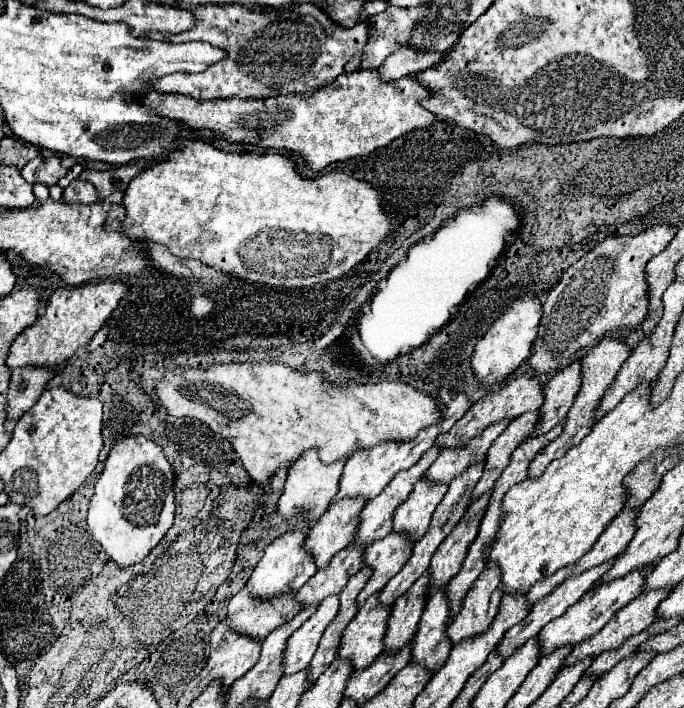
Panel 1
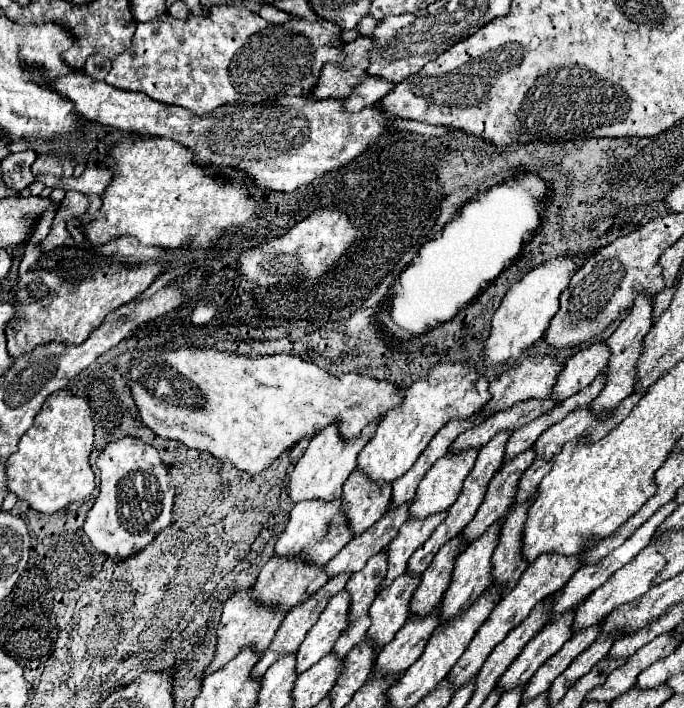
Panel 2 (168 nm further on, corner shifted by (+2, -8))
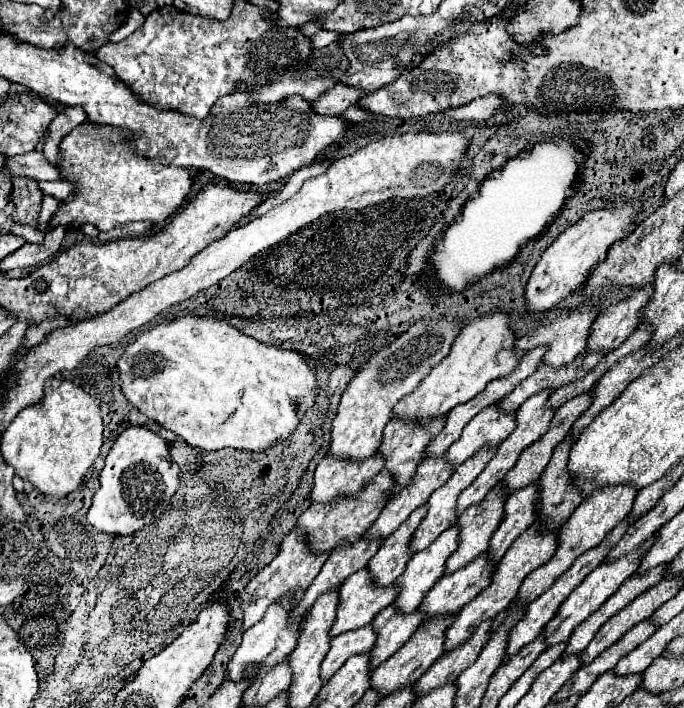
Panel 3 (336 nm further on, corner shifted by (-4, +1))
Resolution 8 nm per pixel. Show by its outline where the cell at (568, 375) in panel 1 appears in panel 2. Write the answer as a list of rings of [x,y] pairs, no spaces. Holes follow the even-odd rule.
[[[605,342],[591,344],[579,352],[575,352],[565,370],[559,374],[557,384],[553,386],[553,396],[557,402],[577,394],[581,388],[589,386],[597,374],[603,374],[609,360],[609,346]]]

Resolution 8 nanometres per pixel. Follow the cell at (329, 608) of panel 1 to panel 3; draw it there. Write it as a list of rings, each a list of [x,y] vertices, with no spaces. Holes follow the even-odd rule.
[[[367,569],[353,573],[339,587],[337,613],[329,635],[335,637],[345,631],[369,625],[383,607],[393,603],[393,597],[395,597],[393,585],[387,589],[377,589]]]

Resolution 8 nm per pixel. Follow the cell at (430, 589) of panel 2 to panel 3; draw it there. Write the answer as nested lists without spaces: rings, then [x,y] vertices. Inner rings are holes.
[[[497,485],[491,489],[491,493],[479,503],[469,507],[459,519],[459,541],[455,553],[447,559],[445,575],[451,575],[453,571],[459,571],[463,565],[479,557],[483,551],[487,551],[487,541],[491,539],[491,533],[497,529],[501,517],[503,517],[503,501],[507,499],[505,491]]]

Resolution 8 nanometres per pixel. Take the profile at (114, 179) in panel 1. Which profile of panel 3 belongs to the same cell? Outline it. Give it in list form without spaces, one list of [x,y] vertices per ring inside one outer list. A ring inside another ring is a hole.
[[[31,151],[25,155],[15,155],[7,159],[7,167],[11,171],[11,177],[17,175],[25,175],[25,177],[33,177],[37,181],[55,181],[61,179],[61,171],[51,165],[41,151]]]

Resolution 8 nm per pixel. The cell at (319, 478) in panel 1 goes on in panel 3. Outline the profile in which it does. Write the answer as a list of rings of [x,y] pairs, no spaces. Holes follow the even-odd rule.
[[[453,317],[441,321],[423,319],[411,325],[409,331],[397,337],[393,343],[377,351],[369,363],[365,363],[363,369],[351,379],[341,395],[341,403],[331,425],[331,445],[327,455],[347,461],[363,461],[373,457],[375,449],[379,447],[383,427],[391,421],[393,405],[419,387],[431,367],[435,367],[449,353],[457,335],[459,327],[455,325]]]

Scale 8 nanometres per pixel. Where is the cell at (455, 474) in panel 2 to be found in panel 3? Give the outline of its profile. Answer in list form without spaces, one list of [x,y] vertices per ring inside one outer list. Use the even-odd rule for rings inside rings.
[[[491,405],[491,409],[483,409],[483,413],[475,417],[475,421],[465,425],[459,441],[455,441],[447,449],[445,453],[447,465],[457,469],[459,465],[463,465],[463,461],[479,453],[479,449],[485,447],[495,449],[513,429],[515,429],[515,415],[499,413],[495,405]]]

